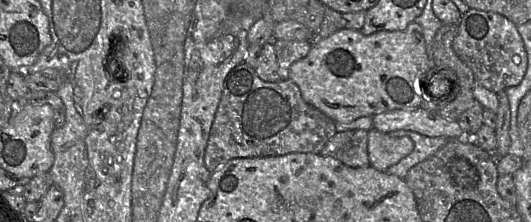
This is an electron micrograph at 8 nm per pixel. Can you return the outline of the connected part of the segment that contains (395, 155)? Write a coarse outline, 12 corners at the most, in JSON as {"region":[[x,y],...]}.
{"region":[[368,132],[370,165],[387,172],[413,149],[409,137]]}

